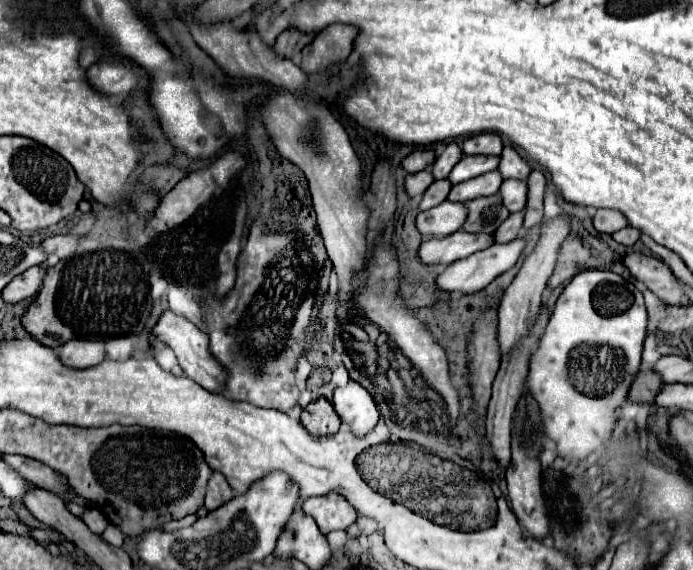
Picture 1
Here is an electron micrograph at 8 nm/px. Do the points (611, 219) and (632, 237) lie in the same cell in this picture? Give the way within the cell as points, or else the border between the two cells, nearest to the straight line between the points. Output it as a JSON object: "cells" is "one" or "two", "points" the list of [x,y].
{"cells":"two","points":[[611,235],[614,234],[614,232],[618,232],[618,230],[622,230],[622,228],[626,228],[626,226],[629,225]]}

